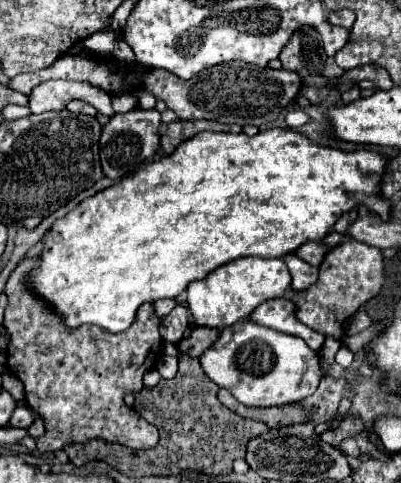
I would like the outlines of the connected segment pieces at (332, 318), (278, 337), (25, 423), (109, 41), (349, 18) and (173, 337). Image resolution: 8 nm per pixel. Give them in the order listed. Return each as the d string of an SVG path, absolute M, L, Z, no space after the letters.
M346 239L342 245L326 253L318 267L318 281L304 291L288 291L288 299L296 305L296 317L322 335L340 339L344 335L346 319L350 319L368 299L376 297L384 283L384 259L380 249L366 243Z
M250 319L224 327L200 357L204 373L248 407L288 405L310 397L322 379L320 357L302 339L260 327Z
M18 405L8 425L10 425L10 427L30 427L30 425L34 423L36 415L38 415L38 413L36 413L34 409L30 409L30 407L26 407L26 405Z
M106 29L102 33L96 33L96 35L90 35L90 39L84 41L84 49L90 49L92 53L102 53L102 55L112 55L112 49L114 49L114 41L116 41L116 33Z
M350 9L330 11L330 13L328 13L328 21L330 21L330 23L342 25L342 27L346 27L346 29L350 29L350 27L354 25L354 19L356 19L356 15L354 15L354 11L350 11Z
M176 305L166 317L160 319L160 335L162 341L178 343L188 329L188 313L184 305Z

